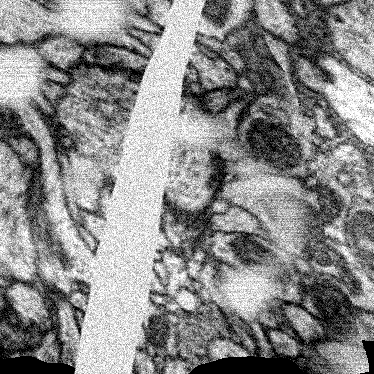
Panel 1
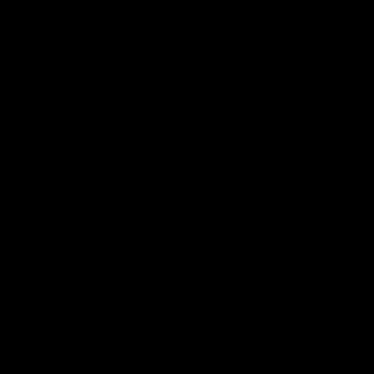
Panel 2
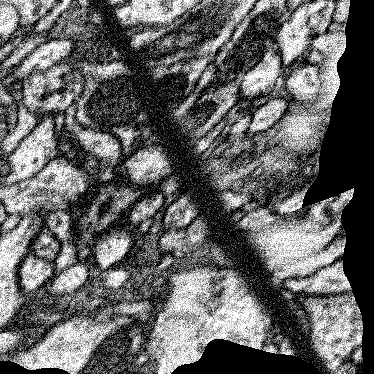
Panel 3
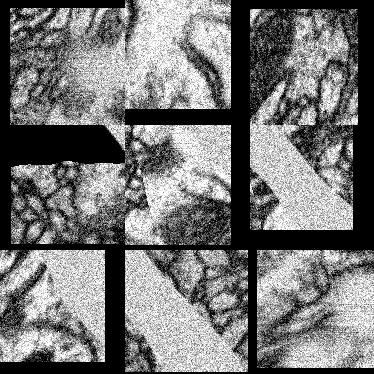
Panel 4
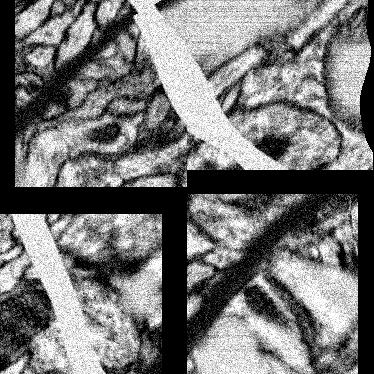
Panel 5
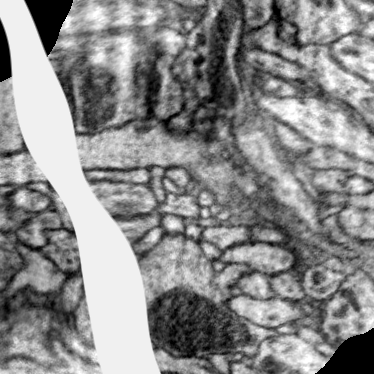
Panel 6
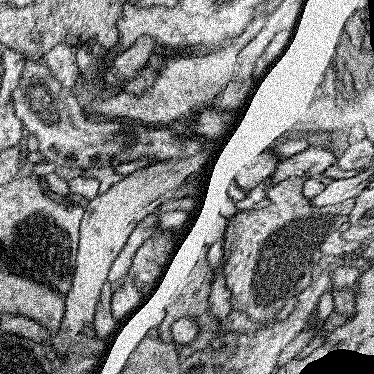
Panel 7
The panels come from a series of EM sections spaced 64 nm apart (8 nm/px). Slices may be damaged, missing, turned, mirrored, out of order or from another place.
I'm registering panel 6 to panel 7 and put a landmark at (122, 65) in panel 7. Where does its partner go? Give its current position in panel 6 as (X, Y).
(285, 66)

